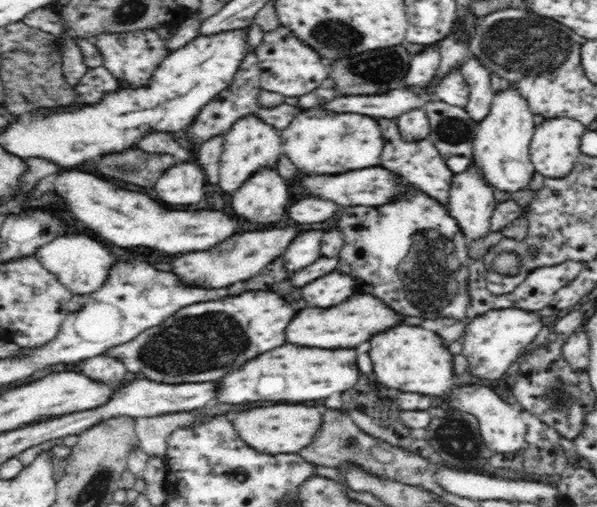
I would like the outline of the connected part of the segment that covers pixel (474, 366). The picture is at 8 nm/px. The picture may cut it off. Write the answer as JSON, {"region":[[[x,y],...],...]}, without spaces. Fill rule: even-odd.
{"region":[[[518,308],[490,310],[484,316],[478,315],[478,318],[469,319],[465,326],[461,352],[468,360],[468,372],[478,380],[488,380],[488,382],[507,378],[506,370],[518,358],[518,352],[522,352],[536,338],[540,326],[542,322],[538,316]]]}

